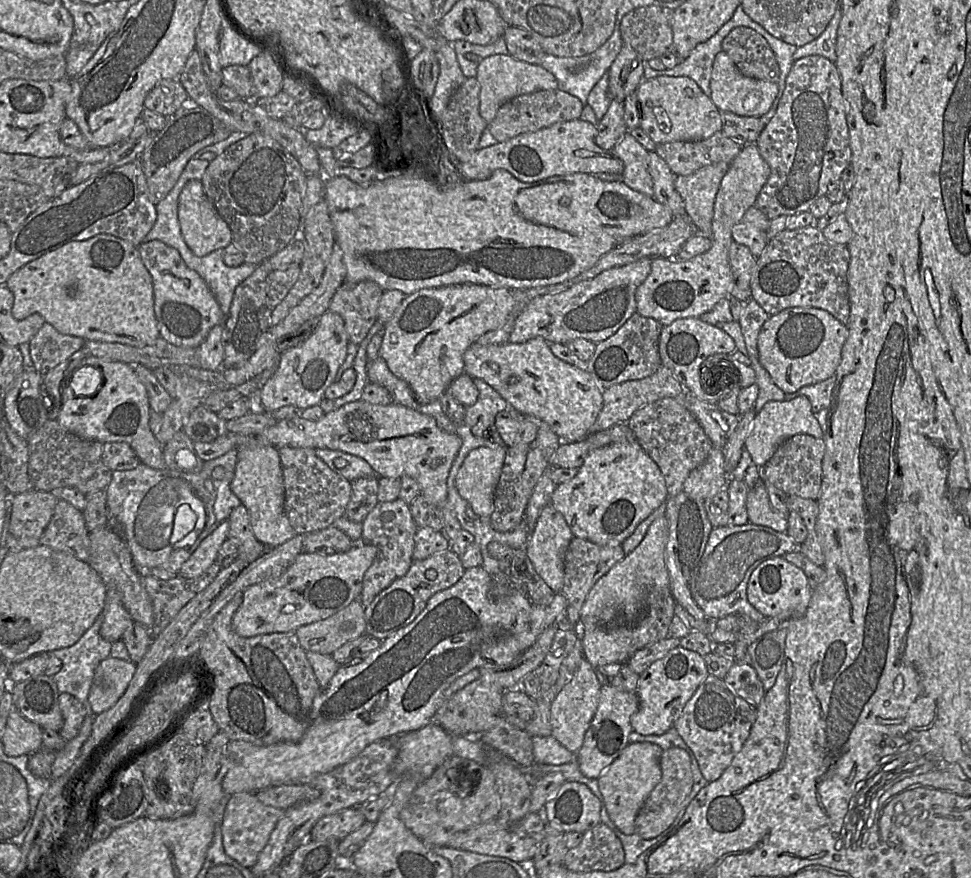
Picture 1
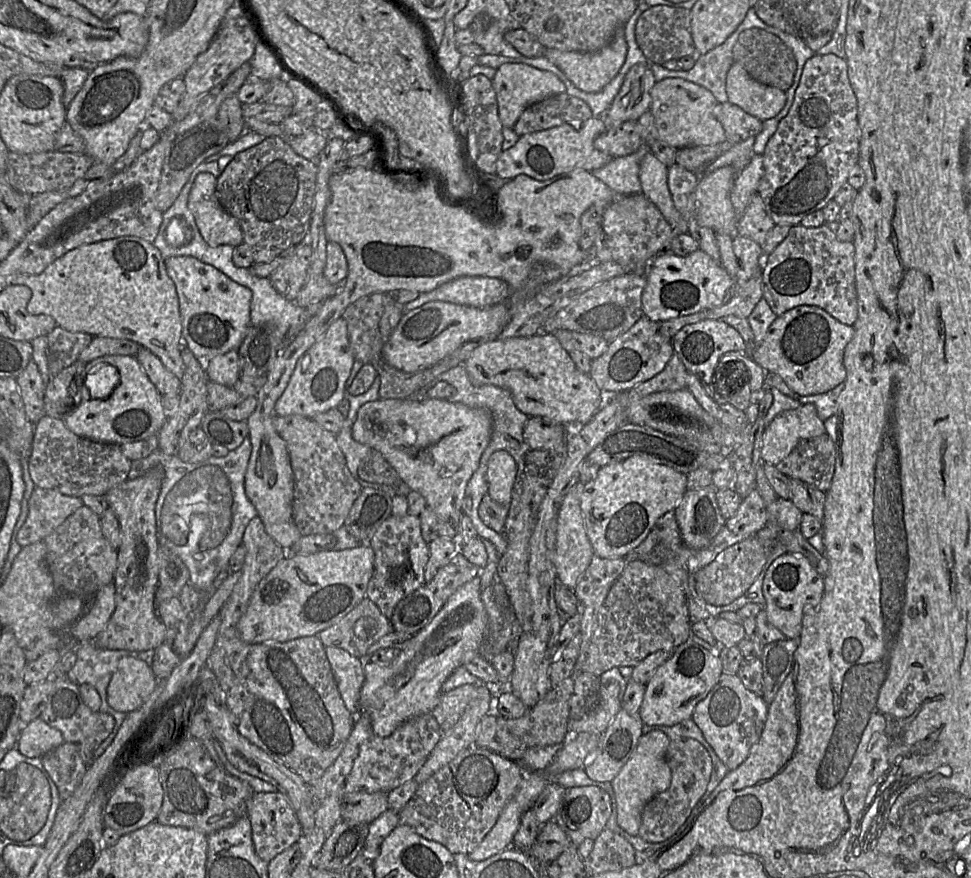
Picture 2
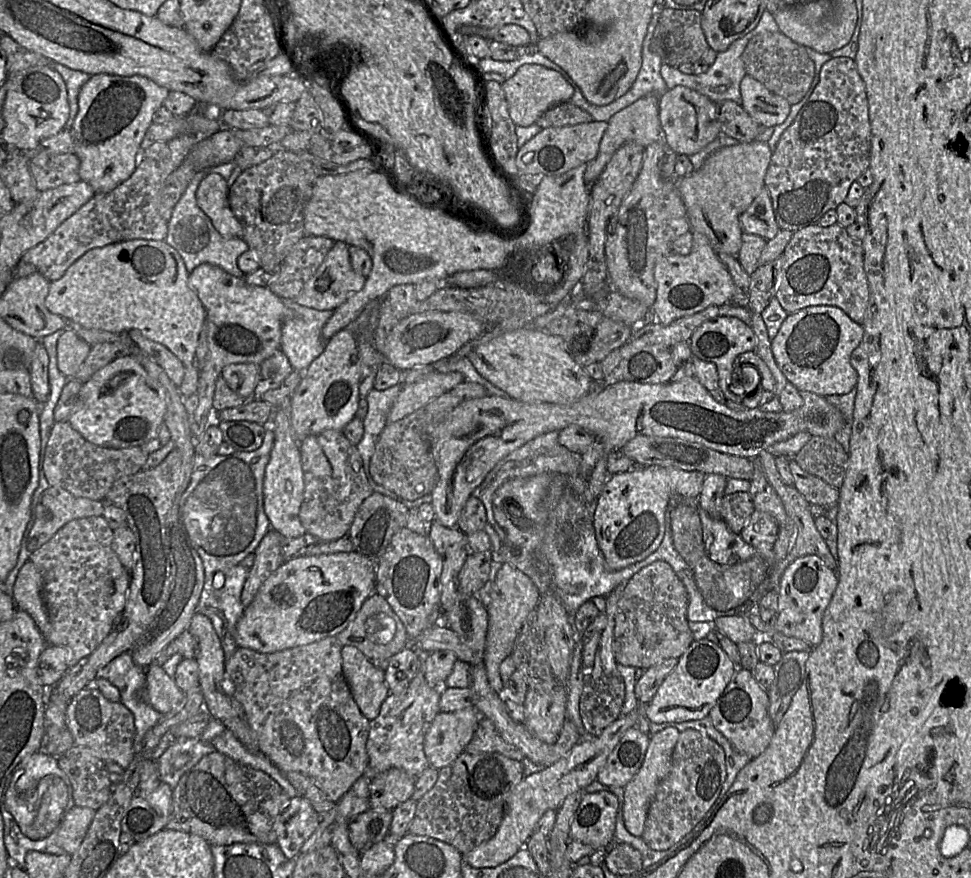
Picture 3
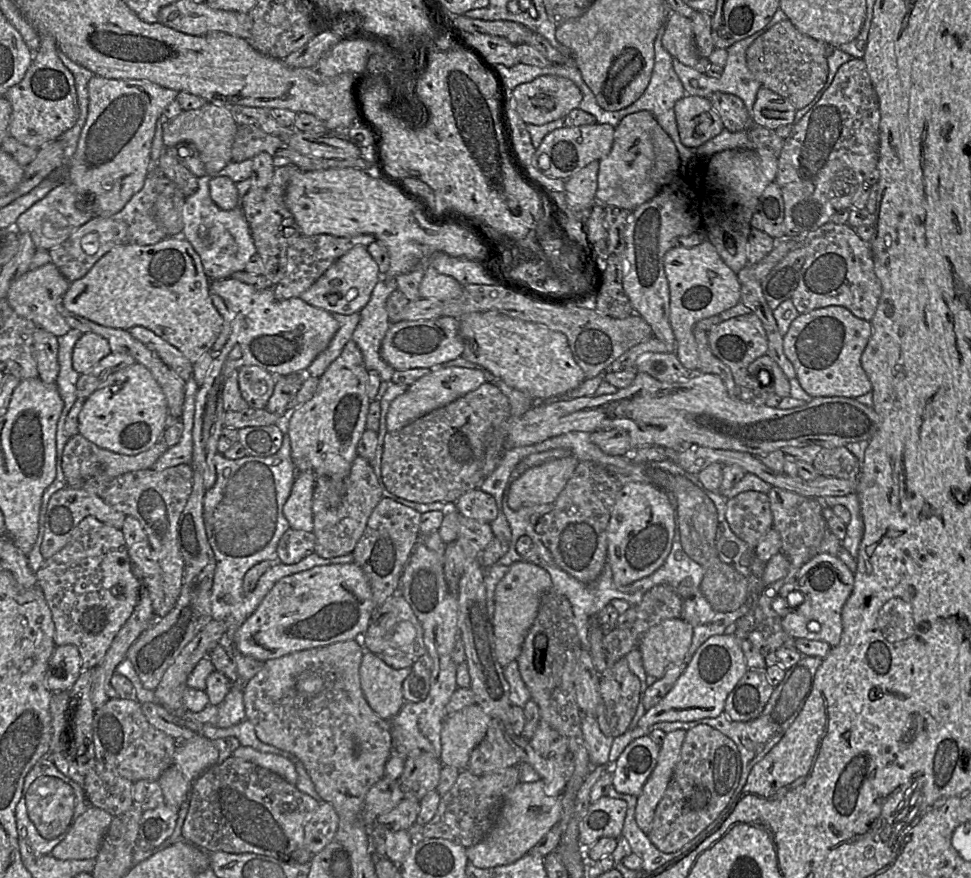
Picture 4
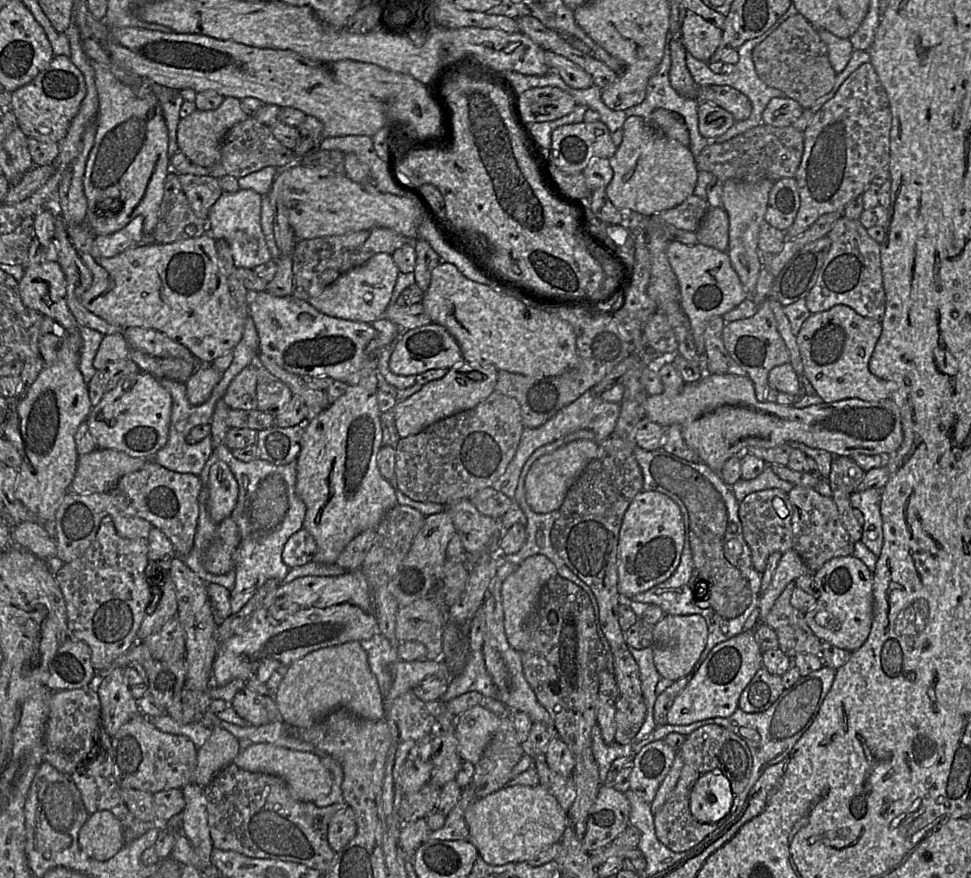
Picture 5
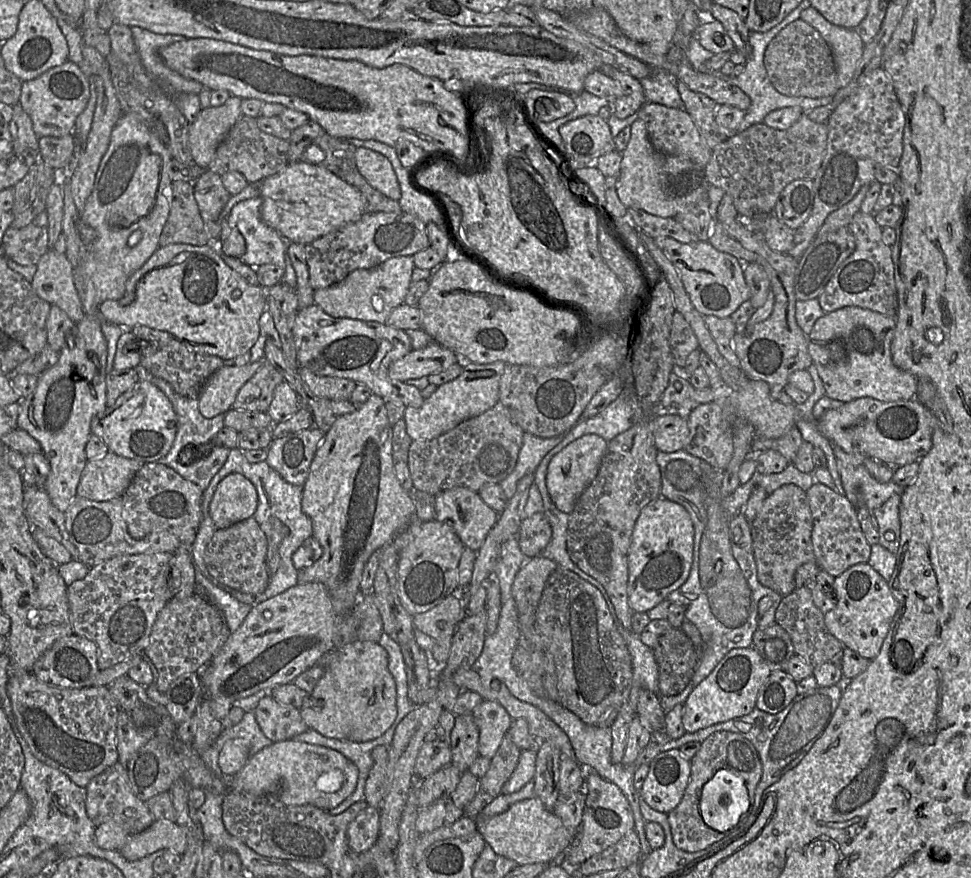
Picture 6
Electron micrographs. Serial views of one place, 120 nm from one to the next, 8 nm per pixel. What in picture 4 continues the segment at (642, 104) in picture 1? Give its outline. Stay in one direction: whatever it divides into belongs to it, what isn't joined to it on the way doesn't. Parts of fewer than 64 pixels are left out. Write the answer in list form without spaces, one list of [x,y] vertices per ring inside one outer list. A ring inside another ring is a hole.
[[[685,95],[674,107],[681,142],[698,148],[724,129],[719,114],[706,97]]]

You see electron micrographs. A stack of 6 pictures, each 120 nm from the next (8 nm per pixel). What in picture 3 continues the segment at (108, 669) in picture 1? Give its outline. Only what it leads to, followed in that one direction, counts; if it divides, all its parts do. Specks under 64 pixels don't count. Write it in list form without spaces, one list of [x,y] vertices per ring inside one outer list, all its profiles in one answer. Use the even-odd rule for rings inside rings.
[[[156,663],[145,669],[146,685],[141,691],[141,698],[162,714],[180,707],[186,699],[173,677]]]

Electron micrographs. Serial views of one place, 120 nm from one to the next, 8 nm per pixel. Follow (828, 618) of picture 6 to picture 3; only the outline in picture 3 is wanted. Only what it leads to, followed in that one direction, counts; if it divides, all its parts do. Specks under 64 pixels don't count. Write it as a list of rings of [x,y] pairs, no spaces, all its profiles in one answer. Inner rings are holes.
[[[816,555],[795,559],[782,574],[777,585],[778,609],[775,630],[817,646],[823,638],[822,619],[838,585],[837,572],[828,568]]]

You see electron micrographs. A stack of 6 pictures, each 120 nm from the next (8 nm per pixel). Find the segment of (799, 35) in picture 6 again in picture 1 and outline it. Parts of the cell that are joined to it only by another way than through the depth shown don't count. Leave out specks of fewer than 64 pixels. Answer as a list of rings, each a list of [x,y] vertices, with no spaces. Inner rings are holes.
[[[739,26],[722,41],[724,51],[737,69],[750,78],[777,83],[780,68],[767,40],[755,30]]]

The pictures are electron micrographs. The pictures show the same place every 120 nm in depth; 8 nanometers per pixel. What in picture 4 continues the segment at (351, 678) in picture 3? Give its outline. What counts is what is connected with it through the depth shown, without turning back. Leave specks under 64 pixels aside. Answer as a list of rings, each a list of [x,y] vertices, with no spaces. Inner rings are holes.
[[[363,652],[359,669],[361,688],[369,706],[382,719],[391,720],[399,712],[405,701],[403,682],[411,671],[411,667],[392,668],[381,656]]]

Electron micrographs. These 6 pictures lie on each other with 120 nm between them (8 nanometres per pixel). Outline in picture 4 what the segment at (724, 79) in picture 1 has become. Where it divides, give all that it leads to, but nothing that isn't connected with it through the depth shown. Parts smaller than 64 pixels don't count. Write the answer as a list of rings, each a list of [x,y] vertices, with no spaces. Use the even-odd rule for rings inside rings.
[[[761,86],[753,106],[754,125],[775,130],[794,122],[797,109],[787,98]]]

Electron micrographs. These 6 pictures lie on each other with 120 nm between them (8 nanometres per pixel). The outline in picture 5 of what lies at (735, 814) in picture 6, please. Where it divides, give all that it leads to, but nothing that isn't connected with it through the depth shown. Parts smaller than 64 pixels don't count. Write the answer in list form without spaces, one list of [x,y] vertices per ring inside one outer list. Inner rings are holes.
[[[720,772],[707,773],[694,787],[689,802],[692,816],[701,823],[723,824],[731,812],[734,795],[729,780]]]

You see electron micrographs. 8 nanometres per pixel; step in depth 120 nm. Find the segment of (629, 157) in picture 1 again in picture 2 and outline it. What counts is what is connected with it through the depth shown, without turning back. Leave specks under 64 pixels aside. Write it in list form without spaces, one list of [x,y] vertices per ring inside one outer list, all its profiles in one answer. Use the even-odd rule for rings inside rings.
[[[651,151],[641,163],[639,179],[644,194],[662,213],[677,233],[687,233],[687,222],[676,209],[668,187],[668,167]]]

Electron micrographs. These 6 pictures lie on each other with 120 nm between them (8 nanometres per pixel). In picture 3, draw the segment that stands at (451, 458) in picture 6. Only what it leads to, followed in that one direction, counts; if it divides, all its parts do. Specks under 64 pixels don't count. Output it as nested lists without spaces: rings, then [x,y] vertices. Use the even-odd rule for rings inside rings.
[[[464,381],[403,419],[385,425],[376,442],[366,476],[406,501],[429,496],[438,481],[438,469],[430,451],[431,433],[459,404],[485,396],[489,396],[485,387]]]

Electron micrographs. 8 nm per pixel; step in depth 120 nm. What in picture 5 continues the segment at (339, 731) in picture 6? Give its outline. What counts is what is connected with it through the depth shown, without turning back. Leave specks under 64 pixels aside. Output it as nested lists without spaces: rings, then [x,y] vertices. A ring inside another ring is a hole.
[[[359,641],[321,648],[293,662],[284,669],[273,698],[281,720],[296,727],[311,727],[338,708],[347,709],[367,720],[376,721],[386,717],[385,696]]]

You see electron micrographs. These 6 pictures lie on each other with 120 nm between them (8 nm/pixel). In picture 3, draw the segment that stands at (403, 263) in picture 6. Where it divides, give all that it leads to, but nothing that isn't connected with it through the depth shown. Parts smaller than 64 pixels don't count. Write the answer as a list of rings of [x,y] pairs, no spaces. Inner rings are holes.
[[[335,241],[322,264],[307,281],[301,293],[294,299],[297,304],[316,310],[333,311],[363,288],[366,277],[353,270],[349,247],[344,242]]]

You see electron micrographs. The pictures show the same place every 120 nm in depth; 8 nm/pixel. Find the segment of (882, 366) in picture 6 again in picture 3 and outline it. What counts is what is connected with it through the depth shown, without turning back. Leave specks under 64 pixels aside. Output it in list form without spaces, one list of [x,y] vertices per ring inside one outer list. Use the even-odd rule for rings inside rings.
[[[833,305],[809,306],[787,316],[771,341],[772,352],[788,382],[799,391],[823,397],[846,394],[855,390],[857,384],[857,372],[850,357],[863,334],[863,325],[853,321],[841,308]]]

